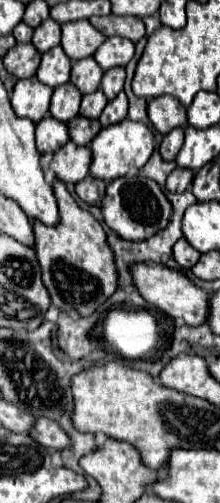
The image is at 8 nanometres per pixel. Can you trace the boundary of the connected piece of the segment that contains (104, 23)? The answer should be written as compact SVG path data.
M93 16L89 22L105 36L121 36L131 42L139 42L145 36L145 24L137 16Z

